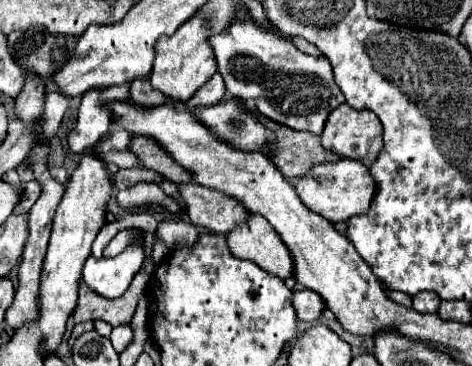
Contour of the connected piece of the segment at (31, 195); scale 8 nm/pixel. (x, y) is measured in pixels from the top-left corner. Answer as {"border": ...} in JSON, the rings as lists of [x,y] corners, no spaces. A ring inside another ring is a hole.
{"border":[[[30,181],[26,183],[26,189],[24,189],[24,197],[20,201],[20,211],[30,211],[30,207],[36,203],[36,199],[40,197],[40,183],[38,181]]]}

